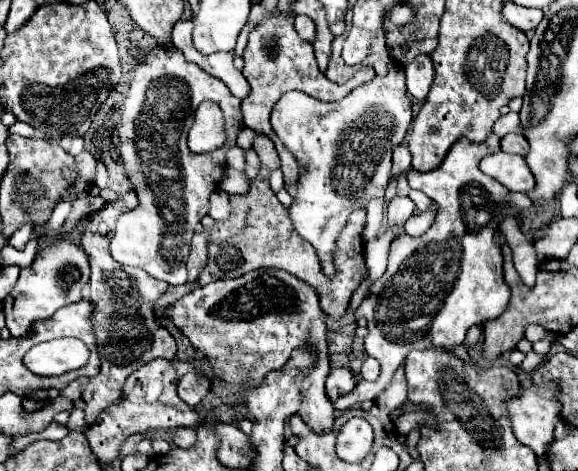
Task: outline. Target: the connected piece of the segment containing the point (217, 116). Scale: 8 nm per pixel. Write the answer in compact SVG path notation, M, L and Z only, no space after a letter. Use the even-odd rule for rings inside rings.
M203 102L195 112L195 122L189 130L189 150L191 152L213 152L223 148L227 142L223 112L215 102Z

